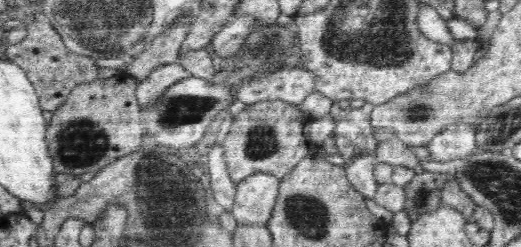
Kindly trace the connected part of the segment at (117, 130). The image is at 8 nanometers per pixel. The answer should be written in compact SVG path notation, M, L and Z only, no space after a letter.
M126 72L110 77L100 78L78 84L69 93L69 98L61 108L53 112L53 118L47 124L45 143L51 159L53 159L53 171L58 174L82 176L85 172L97 173L113 160L141 151L144 142L144 128L142 127L141 107L136 98L136 88L139 81Z

